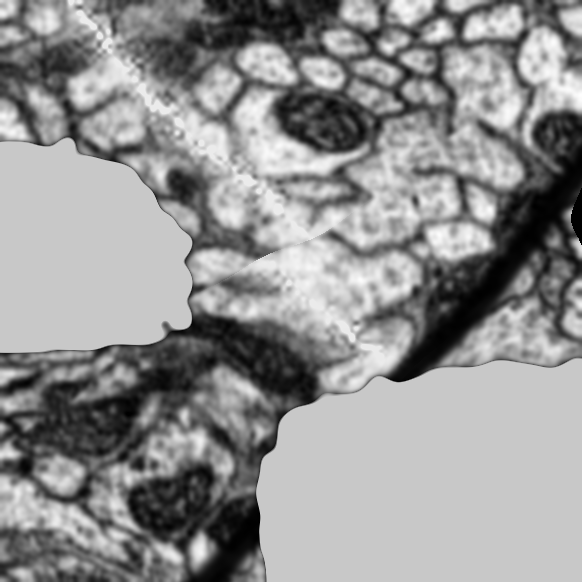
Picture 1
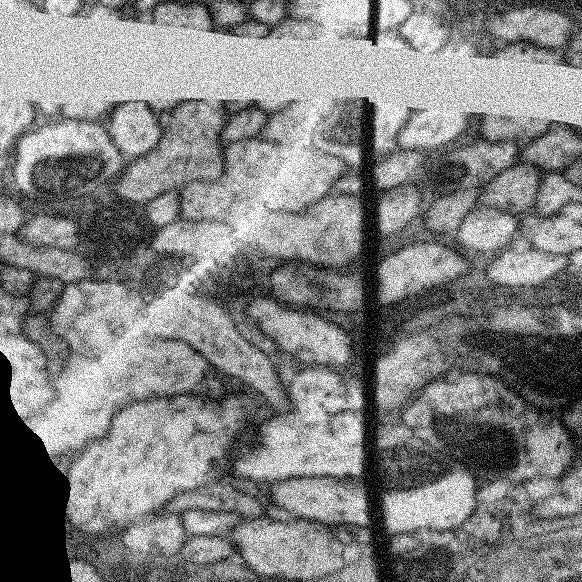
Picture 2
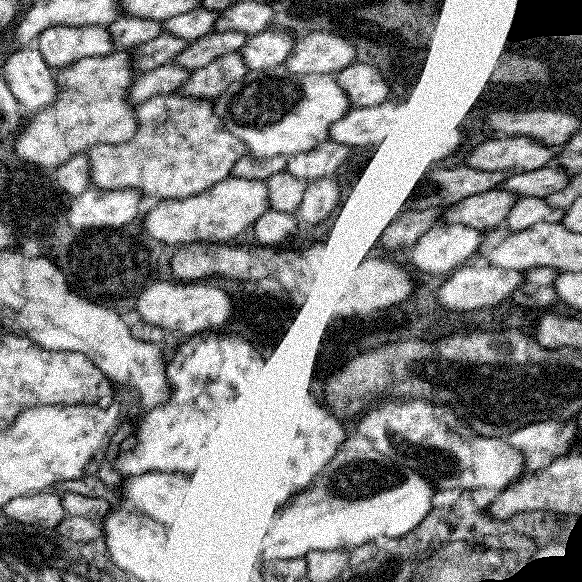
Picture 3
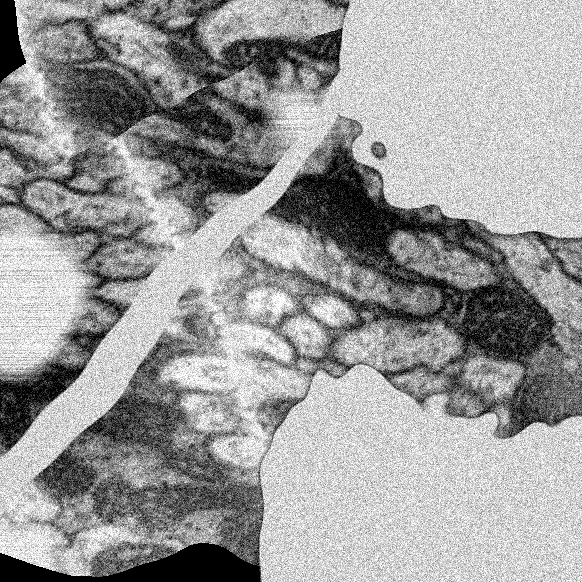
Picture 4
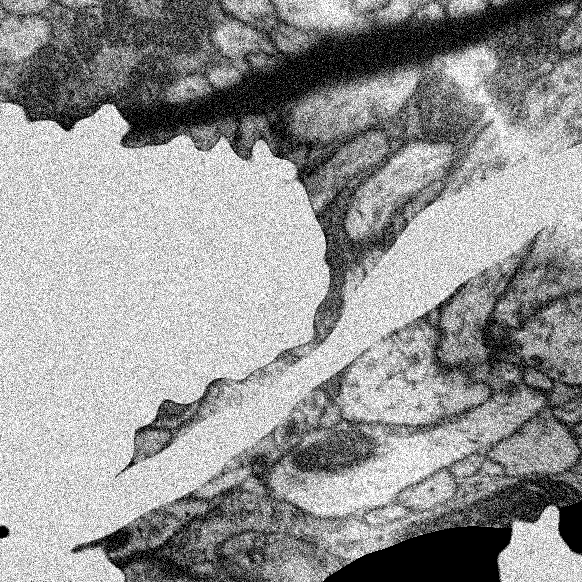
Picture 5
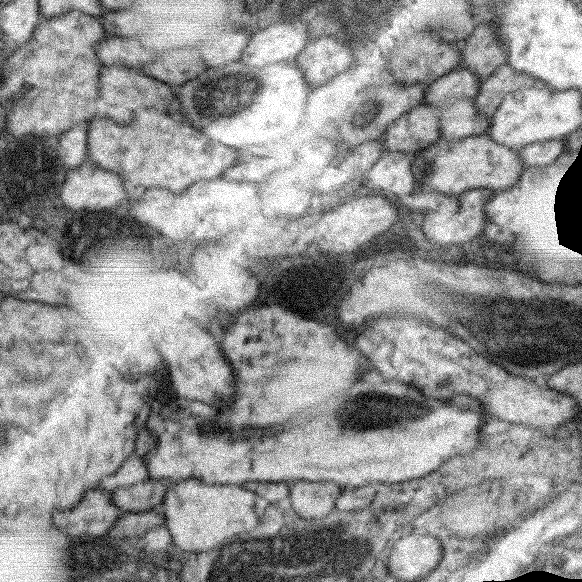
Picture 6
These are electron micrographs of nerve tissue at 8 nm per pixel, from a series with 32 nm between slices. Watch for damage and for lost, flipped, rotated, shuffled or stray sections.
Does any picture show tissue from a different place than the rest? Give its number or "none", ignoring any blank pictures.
none

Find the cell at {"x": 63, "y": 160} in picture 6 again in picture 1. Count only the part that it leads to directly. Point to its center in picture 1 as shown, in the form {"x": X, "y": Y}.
{"x": 481, "y": 206}

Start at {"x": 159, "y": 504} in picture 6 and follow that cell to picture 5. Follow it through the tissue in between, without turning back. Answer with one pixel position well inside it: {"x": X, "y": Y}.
{"x": 572, "y": 412}

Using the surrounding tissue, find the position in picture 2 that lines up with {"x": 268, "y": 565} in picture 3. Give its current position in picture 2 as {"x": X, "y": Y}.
{"x": 347, "y": 528}

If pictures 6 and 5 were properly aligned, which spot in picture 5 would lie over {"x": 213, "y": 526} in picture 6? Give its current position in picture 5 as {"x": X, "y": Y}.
{"x": 540, "y": 459}

